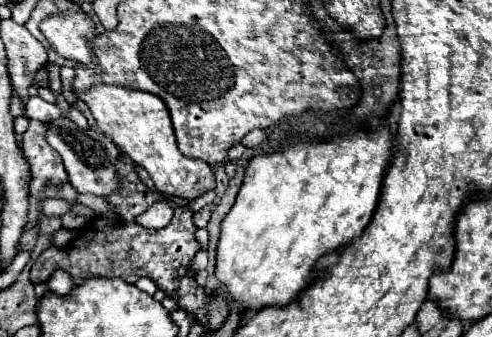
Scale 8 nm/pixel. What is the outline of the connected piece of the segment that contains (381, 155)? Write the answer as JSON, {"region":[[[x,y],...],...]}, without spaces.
{"region":[[[382,123],[382,129],[376,133],[356,131],[344,137],[334,137],[328,143],[310,141],[286,145],[268,155],[258,153],[246,167],[232,209],[220,223],[214,277],[226,295],[232,301],[242,303],[248,311],[270,305],[290,305],[290,301],[294,301],[294,297],[298,297],[298,293],[318,277],[318,261],[360,237],[364,227],[370,223],[392,147],[394,141],[390,129]]]}

